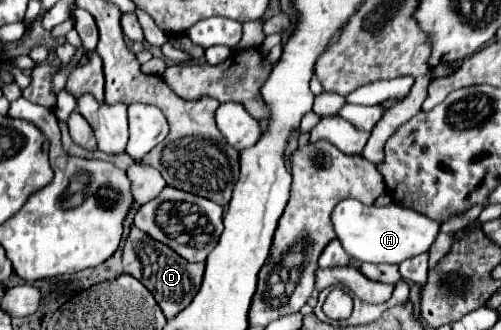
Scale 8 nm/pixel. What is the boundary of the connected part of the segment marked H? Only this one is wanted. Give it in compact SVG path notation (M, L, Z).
M345 199L333 211L333 227L343 249L353 259L365 263L401 263L409 257L429 253L441 223L395 203L387 207L367 207L357 199Z

